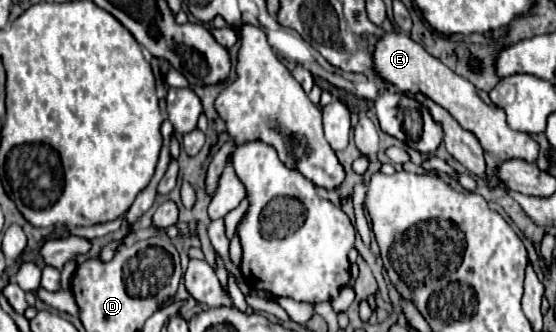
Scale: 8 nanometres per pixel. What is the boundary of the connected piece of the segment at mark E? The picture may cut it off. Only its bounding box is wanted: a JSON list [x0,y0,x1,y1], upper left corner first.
[374,33,538,163]

